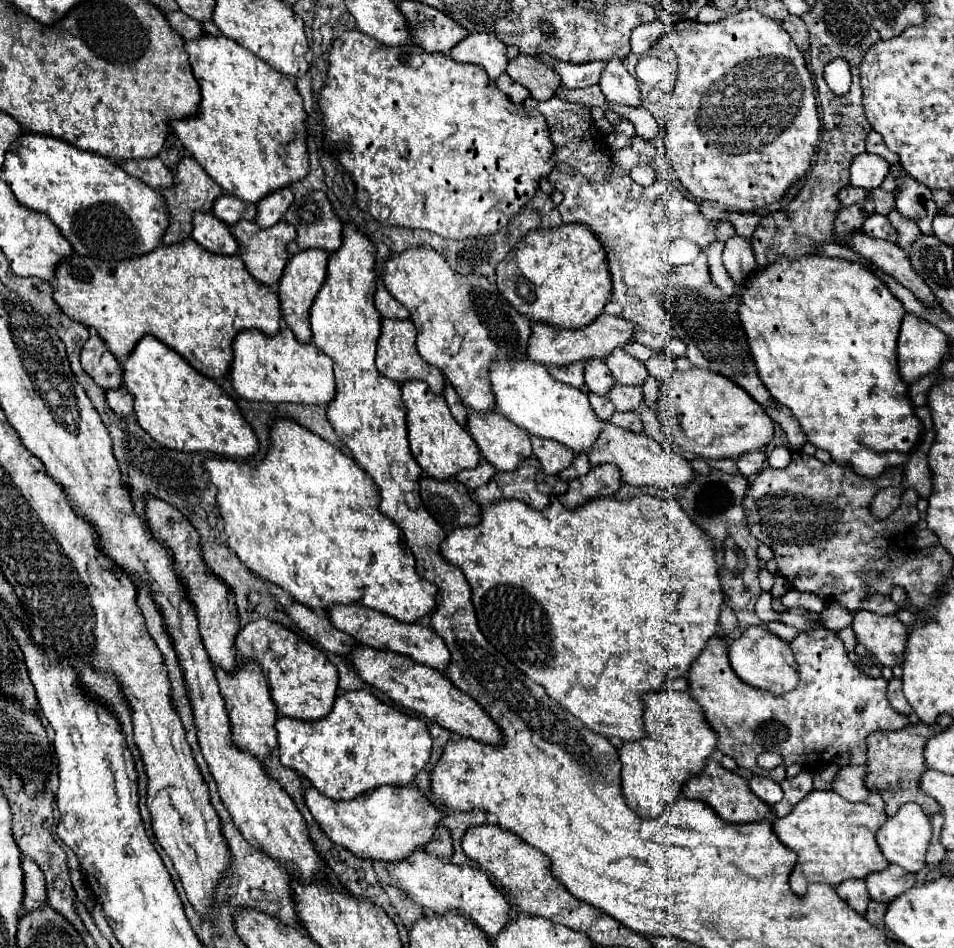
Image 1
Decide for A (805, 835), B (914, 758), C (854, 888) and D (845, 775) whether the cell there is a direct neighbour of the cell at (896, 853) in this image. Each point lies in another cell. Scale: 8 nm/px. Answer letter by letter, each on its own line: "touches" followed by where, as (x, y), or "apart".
A: touches (879, 845)
B: touches (906, 804)
C: apart
D: apart

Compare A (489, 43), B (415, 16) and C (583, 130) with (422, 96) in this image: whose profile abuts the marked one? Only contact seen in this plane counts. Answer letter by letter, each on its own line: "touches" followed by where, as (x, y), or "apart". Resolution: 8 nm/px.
A: touches (471, 64)
B: touches (429, 52)
C: touches (549, 133)

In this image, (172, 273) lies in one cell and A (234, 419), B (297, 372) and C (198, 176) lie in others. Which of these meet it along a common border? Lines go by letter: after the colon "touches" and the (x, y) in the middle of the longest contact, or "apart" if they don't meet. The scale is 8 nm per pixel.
A: touches (173, 350)
B: touches (236, 338)
C: touches (176, 243)

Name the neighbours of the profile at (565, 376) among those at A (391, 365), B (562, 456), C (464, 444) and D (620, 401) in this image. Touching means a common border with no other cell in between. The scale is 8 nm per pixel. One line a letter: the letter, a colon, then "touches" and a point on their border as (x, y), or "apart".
A: apart
B: apart
C: apart
D: apart

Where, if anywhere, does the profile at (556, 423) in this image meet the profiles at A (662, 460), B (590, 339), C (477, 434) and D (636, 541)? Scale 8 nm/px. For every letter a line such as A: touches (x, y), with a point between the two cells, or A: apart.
A: touches (597, 439)
B: touches (537, 362)
C: touches (513, 422)
D: apart

